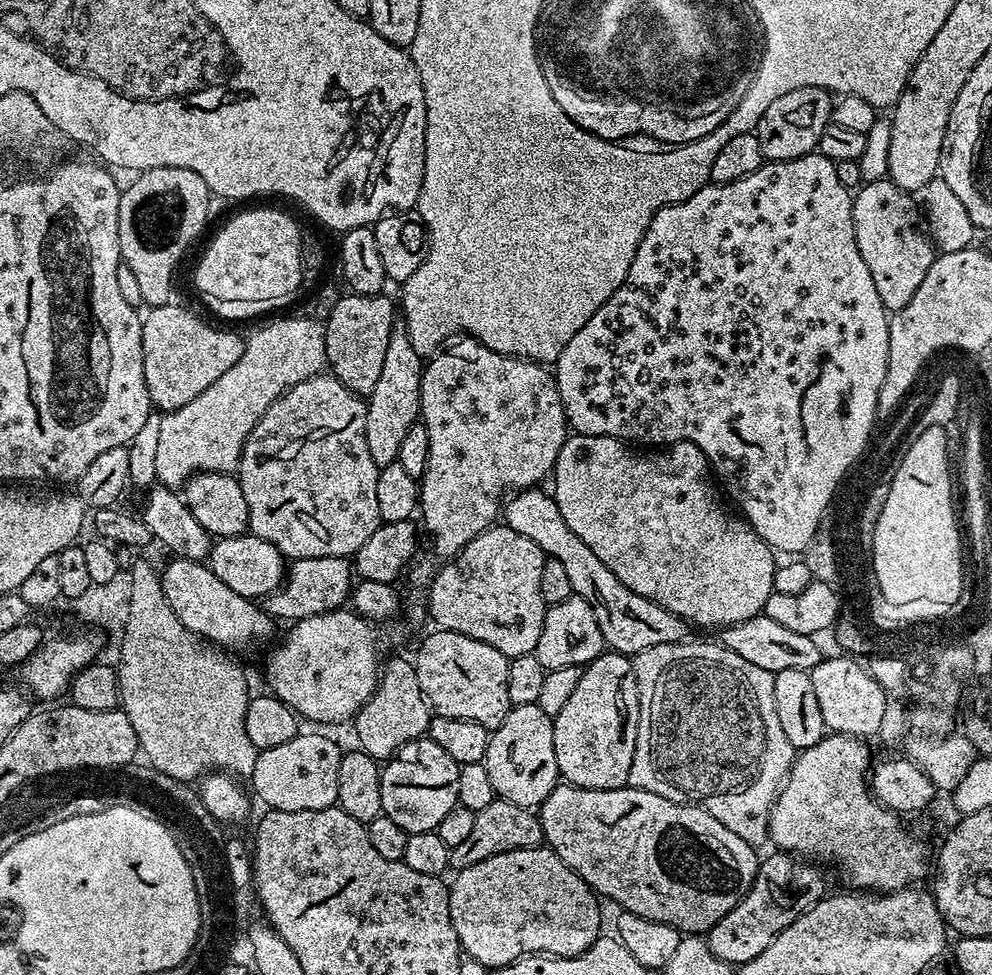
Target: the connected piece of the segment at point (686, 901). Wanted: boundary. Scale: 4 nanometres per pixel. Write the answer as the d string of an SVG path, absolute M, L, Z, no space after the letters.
M560 782L541 802L538 815L547 847L568 869L579 874L597 897L621 904L619 907L625 912L666 922L684 934L707 934L732 908L732 892L746 893L756 881L757 849L738 838L734 830L726 830L705 808L694 804L679 804L631 786L590 790Z

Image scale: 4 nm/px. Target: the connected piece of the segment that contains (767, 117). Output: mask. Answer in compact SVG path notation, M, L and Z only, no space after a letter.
M799 88L790 90L790 94L782 94L782 98L774 98L754 129L765 161L793 160L813 155L820 147L822 130L832 119L832 105L826 88Z

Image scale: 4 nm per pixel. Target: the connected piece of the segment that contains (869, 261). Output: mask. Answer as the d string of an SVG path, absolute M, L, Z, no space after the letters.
M885 178L865 183L852 202L854 234L862 262L866 262L870 278L874 278L878 298L892 314L914 298L934 259L934 245L922 227L921 209L912 200L915 199L909 193Z

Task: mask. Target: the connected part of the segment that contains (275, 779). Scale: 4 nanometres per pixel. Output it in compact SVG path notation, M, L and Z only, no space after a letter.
M305 731L282 746L260 752L250 777L251 791L269 809L277 812L294 810L322 810L336 804L338 794L338 766L342 755L328 736Z

